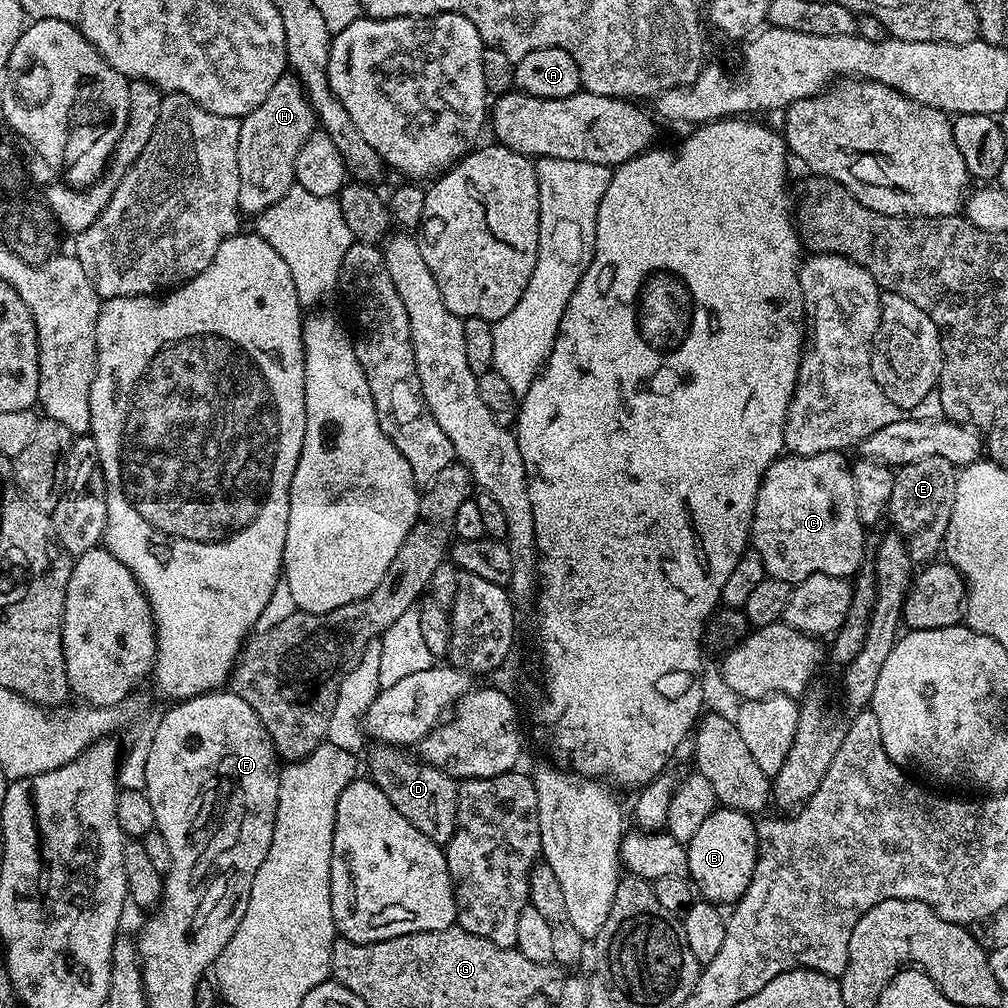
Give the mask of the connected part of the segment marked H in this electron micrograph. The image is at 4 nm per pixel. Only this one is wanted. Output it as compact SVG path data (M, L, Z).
M285 73L274 84L274 87L262 105L257 110L240 120L238 138L238 178L244 180L244 184L239 186L239 206L243 213L250 213L250 216L257 216L261 212L269 209L278 199L295 185L294 162L297 161L298 153L302 146L306 144L307 138L317 129L318 121L316 113L304 95L303 84L298 76L293 73Z

